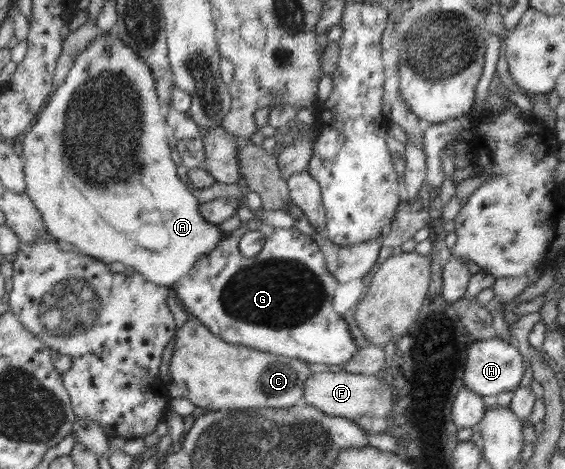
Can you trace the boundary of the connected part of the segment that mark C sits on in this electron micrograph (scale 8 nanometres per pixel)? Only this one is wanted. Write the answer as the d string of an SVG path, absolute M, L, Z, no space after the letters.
M193 316L175 333L174 353L170 359L170 398L187 399L195 406L207 411L228 411L229 409L278 409L288 408L304 399L304 381L312 377L308 363L296 358L260 352L254 348L226 343L222 337L214 336L204 324Z

